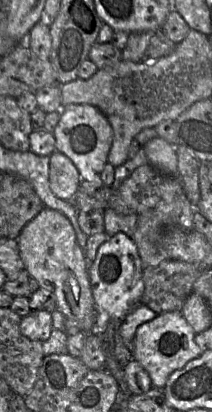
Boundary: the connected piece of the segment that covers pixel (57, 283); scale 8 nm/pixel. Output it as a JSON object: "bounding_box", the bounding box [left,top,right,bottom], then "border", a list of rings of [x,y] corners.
{"bounding_box":[17,207,98,334],"border":[[[44,207],[23,228],[17,241],[29,275],[37,280],[40,287],[53,291],[57,310],[66,318],[78,321],[83,333],[89,334],[98,315],[86,269],[86,255],[77,242],[70,220],[60,211]]]}

